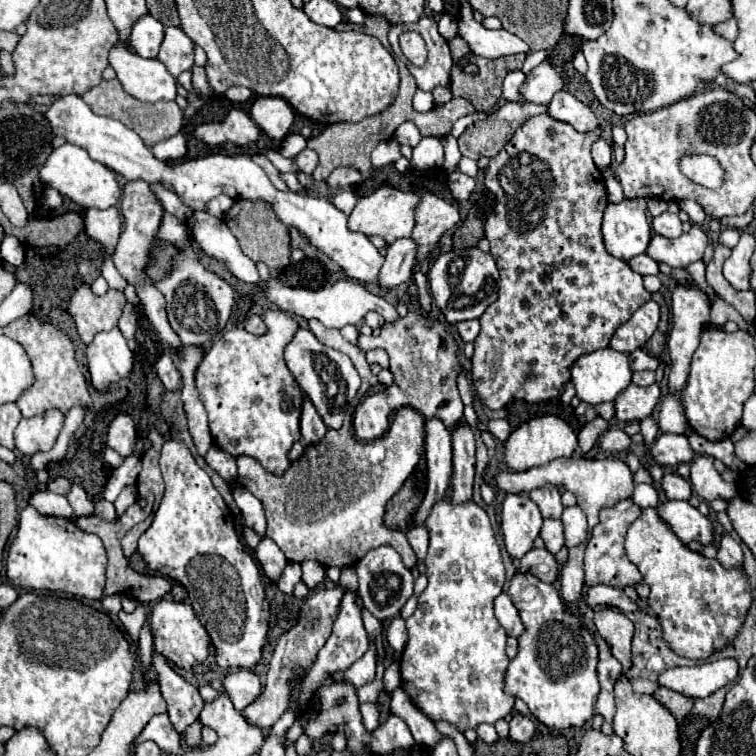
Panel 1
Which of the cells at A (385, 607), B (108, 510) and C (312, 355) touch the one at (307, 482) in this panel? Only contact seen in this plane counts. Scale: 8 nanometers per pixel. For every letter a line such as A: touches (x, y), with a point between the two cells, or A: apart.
A: touches (392, 547)
B: apart
C: touches (341, 425)

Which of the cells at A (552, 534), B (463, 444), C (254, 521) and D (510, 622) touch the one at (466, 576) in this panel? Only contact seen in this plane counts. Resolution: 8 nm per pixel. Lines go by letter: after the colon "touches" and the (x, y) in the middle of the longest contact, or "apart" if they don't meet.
A: apart
B: touches (455, 500)
C: apart
D: touches (496, 616)

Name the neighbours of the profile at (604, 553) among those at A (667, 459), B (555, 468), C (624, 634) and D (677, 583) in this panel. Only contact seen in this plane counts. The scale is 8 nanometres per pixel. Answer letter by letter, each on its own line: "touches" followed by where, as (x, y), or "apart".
A: apart
B: touches (607, 507)
C: apart
D: touches (625, 551)

